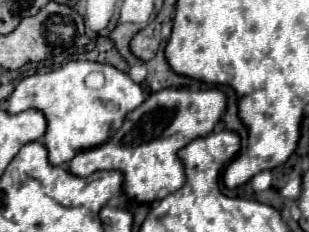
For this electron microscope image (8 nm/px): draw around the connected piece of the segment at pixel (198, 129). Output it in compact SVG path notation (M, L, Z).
M164 88L150 94L136 110L132 110L118 132L96 148L78 152L68 170L76 176L90 176L98 170L118 170L124 174L122 194L128 198L150 204L178 192L184 186L184 166L178 158L178 150L196 138L204 138L212 132L216 122L222 118L226 108L226 96L216 90L184 90L184 88Z

